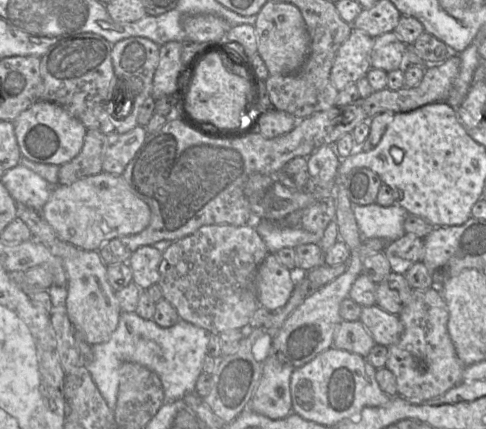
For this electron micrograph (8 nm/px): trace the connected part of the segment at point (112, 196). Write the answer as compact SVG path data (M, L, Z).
M107 172L70 185L54 186L39 213L61 240L86 251L99 251L104 243L115 238L138 234L151 219L149 206L132 191L123 176Z

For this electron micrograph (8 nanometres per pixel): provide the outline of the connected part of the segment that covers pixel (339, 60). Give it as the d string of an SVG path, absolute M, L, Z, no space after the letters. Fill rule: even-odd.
M353 29L339 47L332 65L330 79L340 92L350 84L366 77L371 67L374 38L359 29Z

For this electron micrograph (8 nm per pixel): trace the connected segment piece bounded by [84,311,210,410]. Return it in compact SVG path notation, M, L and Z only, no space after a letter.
M121 312L117 328L110 338L103 343L92 345L92 354L85 363L91 377L108 407L113 410L117 403L119 386L119 369L124 362L138 363L155 372L161 380L164 391L164 403L183 399L185 395L195 392L199 375L203 372L202 364L207 355L209 335L205 329L179 319L171 327L163 328L153 319L143 319L136 312Z

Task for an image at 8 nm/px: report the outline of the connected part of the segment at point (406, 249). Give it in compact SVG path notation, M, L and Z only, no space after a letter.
M406 233L401 238L389 242L383 252L392 272L404 274L414 263L422 260L424 241L414 234Z

